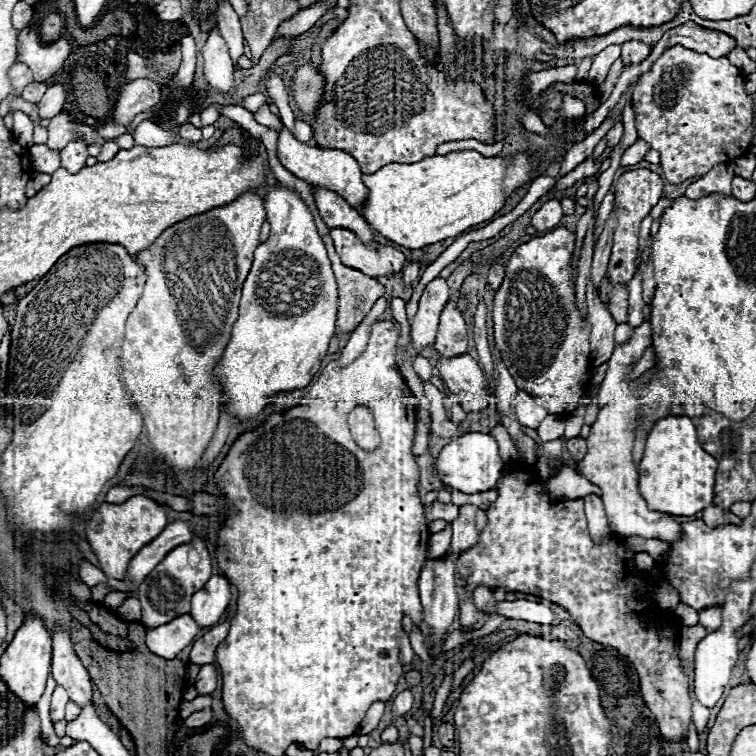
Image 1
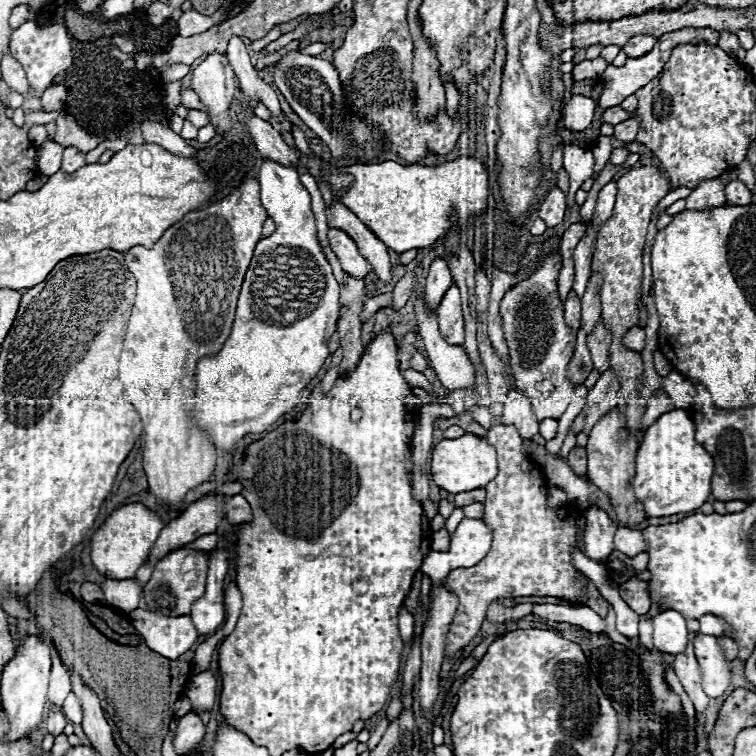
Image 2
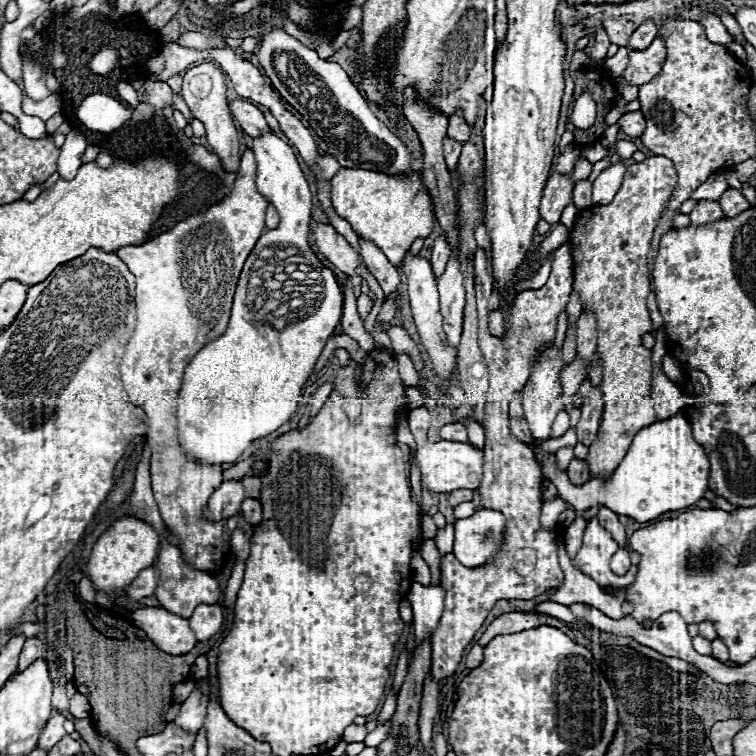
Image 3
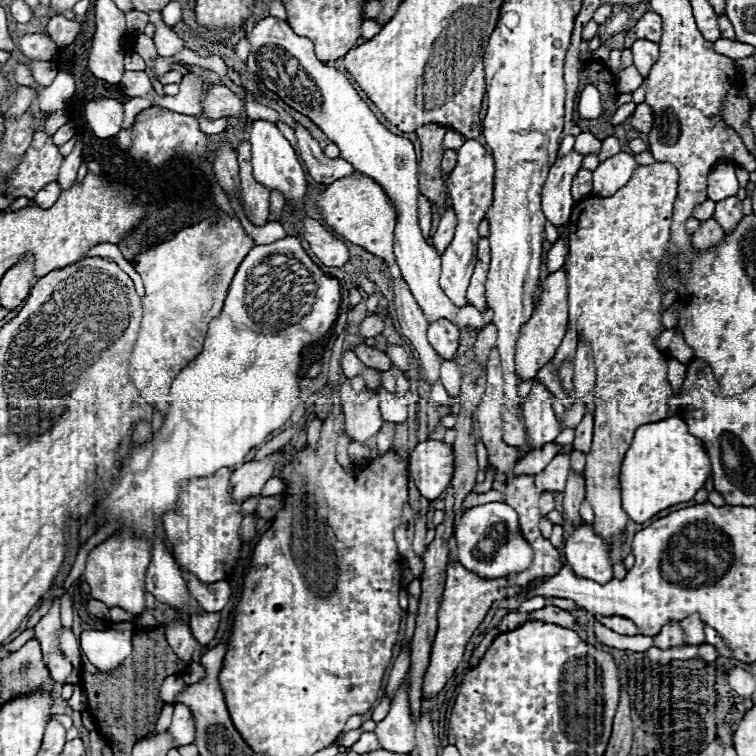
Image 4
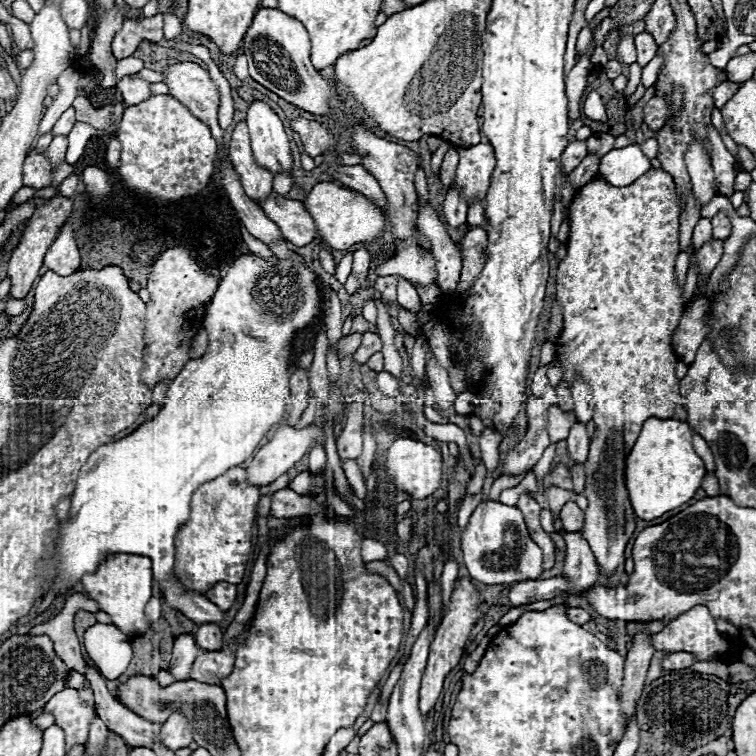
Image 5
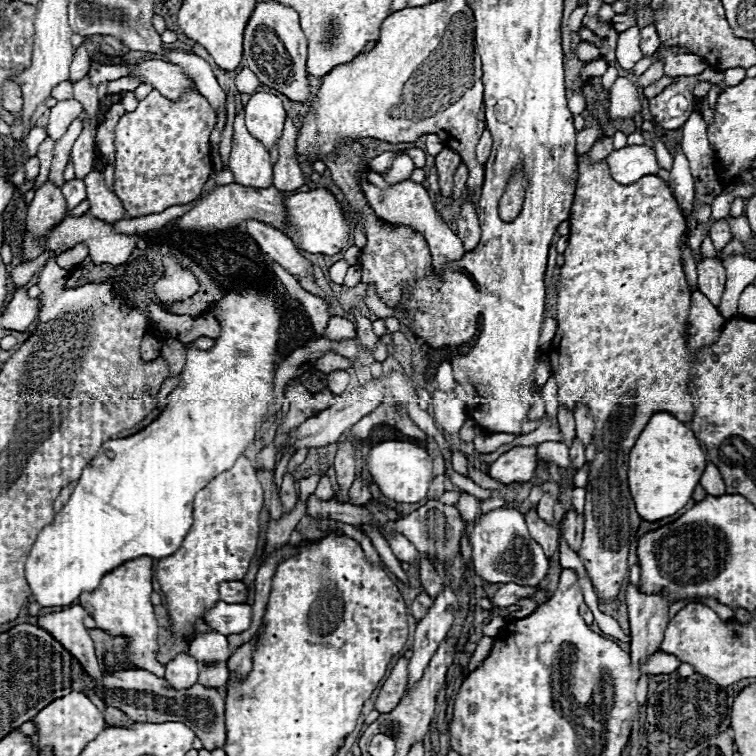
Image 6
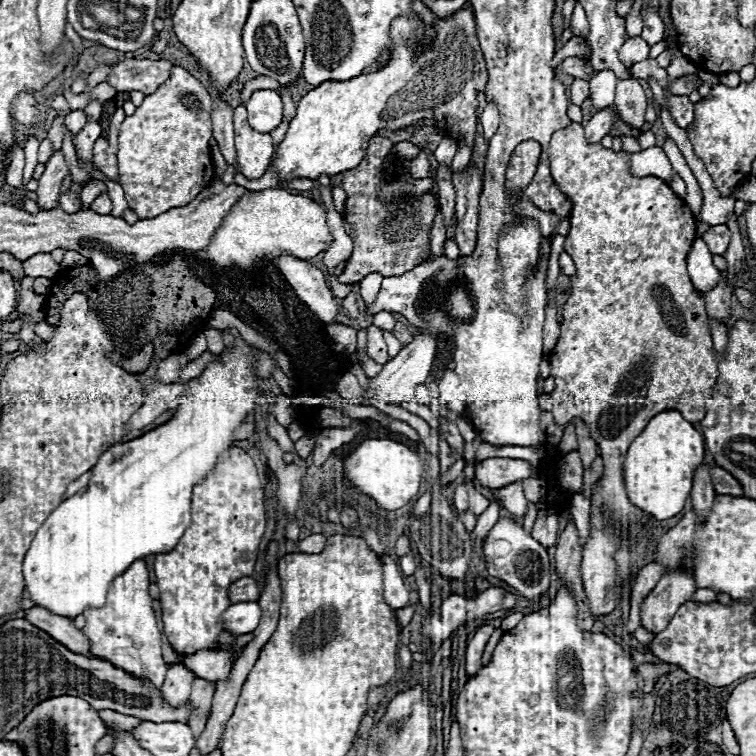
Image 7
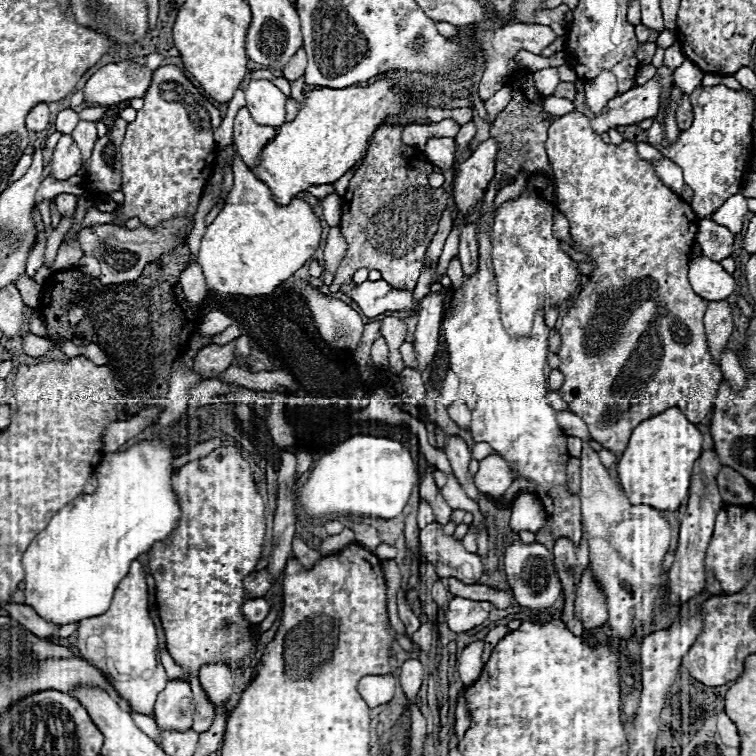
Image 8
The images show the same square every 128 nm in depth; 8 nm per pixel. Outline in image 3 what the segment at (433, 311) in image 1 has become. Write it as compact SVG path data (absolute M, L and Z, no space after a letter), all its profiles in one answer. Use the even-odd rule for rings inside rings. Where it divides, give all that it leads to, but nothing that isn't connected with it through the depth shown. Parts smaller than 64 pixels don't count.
M438 236L438 238L436 238L436 242L434 242L434 246L432 246L432 258L430 258L436 278L440 278L440 276L442 276L442 272L444 272L444 266L446 266L446 262L448 262L448 258L450 258L450 244L448 244L446 236Z

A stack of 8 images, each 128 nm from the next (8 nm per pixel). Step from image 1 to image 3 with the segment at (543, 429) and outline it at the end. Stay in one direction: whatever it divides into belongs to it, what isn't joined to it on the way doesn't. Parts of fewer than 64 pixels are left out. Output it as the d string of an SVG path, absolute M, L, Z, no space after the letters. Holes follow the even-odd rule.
M562 410L562 412L556 416L554 424L552 424L552 438L562 436L568 428L570 428L570 418L568 418L568 412L566 412L566 410Z

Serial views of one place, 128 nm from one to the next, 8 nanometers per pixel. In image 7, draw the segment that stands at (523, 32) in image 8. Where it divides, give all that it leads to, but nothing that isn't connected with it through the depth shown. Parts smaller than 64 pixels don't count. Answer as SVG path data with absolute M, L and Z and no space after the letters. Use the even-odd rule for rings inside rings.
M460 8L448 18L436 16L436 24L432 26L436 38L422 52L406 46L416 26L418 22L410 18L396 18L392 22L392 58L378 72L368 72L346 82L328 80L302 96L296 116L272 160L280 184L296 178L318 180L322 174L336 176L352 170L362 162L368 142L378 130L406 128L418 124L422 118L432 118L446 130L446 136L454 140L464 136L466 144L470 148L474 146L478 118L476 94L484 92L488 84L474 16L466 8Z

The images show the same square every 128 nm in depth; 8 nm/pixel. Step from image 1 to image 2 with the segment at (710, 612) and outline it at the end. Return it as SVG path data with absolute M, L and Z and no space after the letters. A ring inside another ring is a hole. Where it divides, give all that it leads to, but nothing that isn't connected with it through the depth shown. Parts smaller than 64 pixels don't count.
M706 614L700 618L700 632L702 634L710 634L710 636L722 636L726 632L726 622L718 616L712 616L712 614Z

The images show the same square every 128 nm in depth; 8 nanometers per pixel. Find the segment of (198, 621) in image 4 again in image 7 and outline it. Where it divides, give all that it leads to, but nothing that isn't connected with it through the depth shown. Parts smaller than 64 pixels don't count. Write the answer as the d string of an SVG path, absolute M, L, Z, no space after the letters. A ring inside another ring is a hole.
M253 633L242 634L234 640L234 644L228 650L202 650L192 656L184 656L182 664L192 670L198 678L208 680L210 684L218 684L220 680L228 680L228 672L232 670L232 662L236 658L236 652L252 640Z

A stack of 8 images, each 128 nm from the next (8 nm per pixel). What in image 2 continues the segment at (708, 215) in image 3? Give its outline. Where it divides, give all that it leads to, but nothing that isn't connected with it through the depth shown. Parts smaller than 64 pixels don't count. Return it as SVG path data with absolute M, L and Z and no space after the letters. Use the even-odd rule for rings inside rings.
M712 178L712 180L704 180L700 182L692 194L686 198L686 208L688 210L704 210L704 208L718 208L724 206L726 198L724 198L724 184L720 182L720 178Z

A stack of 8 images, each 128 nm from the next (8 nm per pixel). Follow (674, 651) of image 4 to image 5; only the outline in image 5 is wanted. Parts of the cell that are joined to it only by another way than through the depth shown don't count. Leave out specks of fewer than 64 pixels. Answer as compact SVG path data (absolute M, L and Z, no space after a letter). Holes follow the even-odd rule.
M656 652L654 654L654 660L650 664L650 670L648 670L648 676L646 676L646 684L650 684L652 680L656 680L656 676L660 676L660 658L664 658L668 652Z

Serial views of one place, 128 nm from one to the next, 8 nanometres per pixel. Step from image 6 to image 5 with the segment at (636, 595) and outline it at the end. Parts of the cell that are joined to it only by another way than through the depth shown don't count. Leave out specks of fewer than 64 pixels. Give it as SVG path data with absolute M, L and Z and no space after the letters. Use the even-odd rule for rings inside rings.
M638 632L634 634L632 648L626 654L626 666L624 666L624 686L622 686L622 712L626 720L632 718L636 700L640 698L646 672L650 666L650 660L654 656L656 648L652 648L652 634L650 632Z

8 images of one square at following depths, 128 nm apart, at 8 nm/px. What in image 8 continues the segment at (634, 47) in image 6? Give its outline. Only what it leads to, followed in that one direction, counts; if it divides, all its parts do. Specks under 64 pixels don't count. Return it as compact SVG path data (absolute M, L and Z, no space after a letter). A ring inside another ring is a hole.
M650 42L640 44L638 50L636 50L638 62L640 62L640 64L650 64L650 60L652 60L652 56L654 56L654 50L656 50L656 44L650 44Z

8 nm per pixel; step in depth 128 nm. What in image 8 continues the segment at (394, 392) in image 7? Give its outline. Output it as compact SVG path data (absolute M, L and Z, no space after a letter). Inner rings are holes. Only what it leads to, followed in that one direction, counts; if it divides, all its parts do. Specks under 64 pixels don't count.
M444 290L428 292L420 300L418 310L418 326L414 334L414 350L418 358L418 370L424 370L436 352L438 346L438 332L440 332L440 320L442 320L442 304L444 304Z

